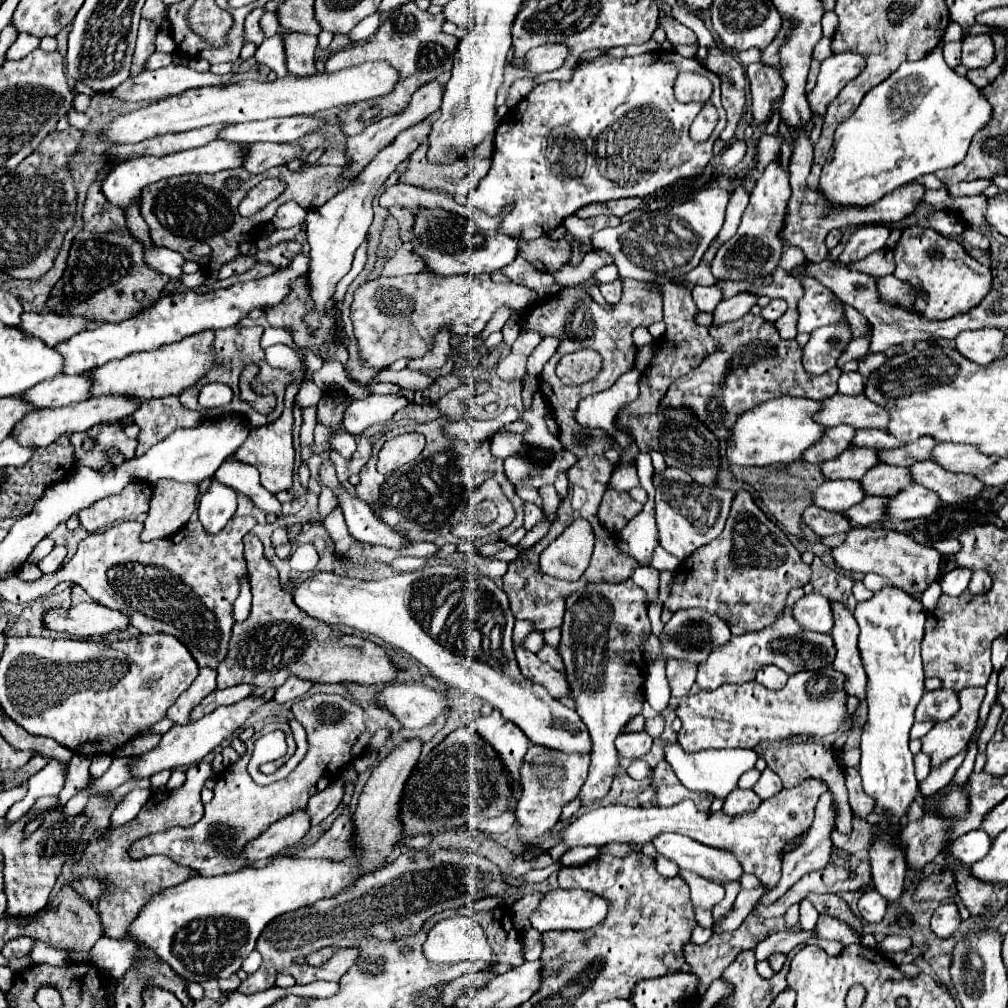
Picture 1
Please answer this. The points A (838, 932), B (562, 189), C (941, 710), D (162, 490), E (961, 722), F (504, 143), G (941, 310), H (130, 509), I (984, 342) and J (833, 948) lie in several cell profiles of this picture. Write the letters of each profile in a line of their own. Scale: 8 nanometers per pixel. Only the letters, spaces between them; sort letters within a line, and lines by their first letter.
A
B F
C
D
E
G
H
I
J

